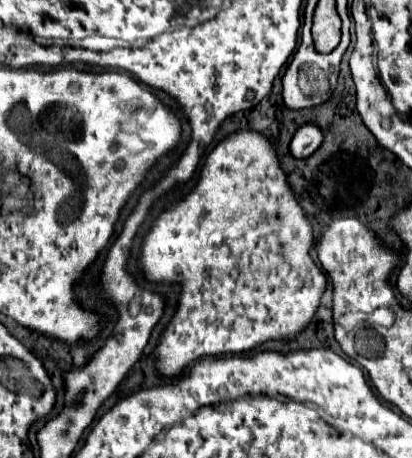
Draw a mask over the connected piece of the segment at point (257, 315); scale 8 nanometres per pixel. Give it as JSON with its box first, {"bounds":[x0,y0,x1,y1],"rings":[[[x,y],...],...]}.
{"bounds":[139,131,327,375],"rings":[[[255,131],[229,135],[209,153],[195,193],[173,200],[153,223],[139,259],[147,281],[181,285],[177,313],[157,347],[159,371],[177,375],[203,355],[241,353],[269,339],[295,339],[311,323],[327,281],[309,255],[313,247],[311,225],[293,197],[269,137]]]}

